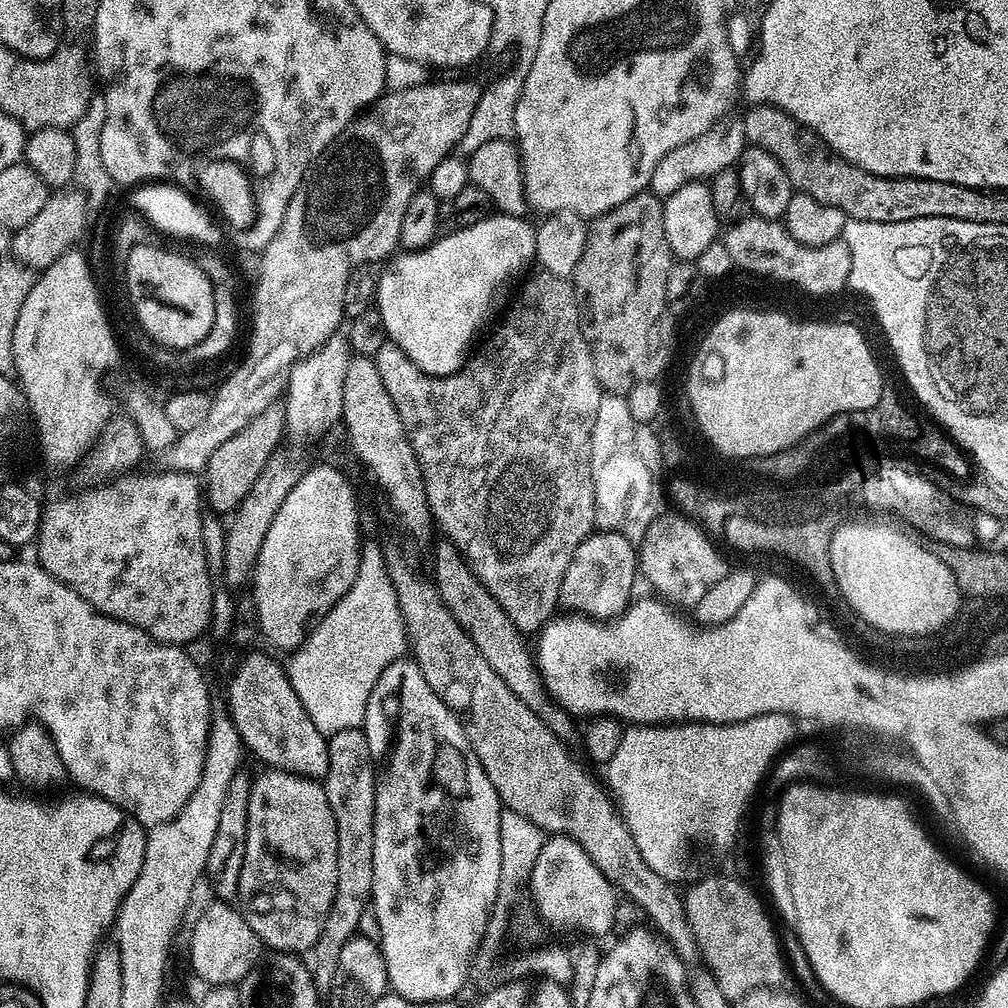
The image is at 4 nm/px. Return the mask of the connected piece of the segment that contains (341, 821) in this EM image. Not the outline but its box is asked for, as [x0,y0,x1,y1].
[303,727,377,994]

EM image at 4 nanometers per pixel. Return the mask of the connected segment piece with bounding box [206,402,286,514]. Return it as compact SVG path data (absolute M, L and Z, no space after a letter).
M277 402L266 406L250 426L238 430L234 438L229 438L227 442L222 442L218 450L214 450L214 458L210 458L206 469L208 484L206 480L206 504L213 513L231 514L236 511L236 507L250 494L250 486L258 479L258 474L262 474L262 466L274 454L277 448L281 447L286 436L286 410L283 403Z

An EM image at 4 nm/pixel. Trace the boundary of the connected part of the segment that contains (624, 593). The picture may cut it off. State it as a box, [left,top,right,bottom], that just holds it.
[559,531,638,620]

